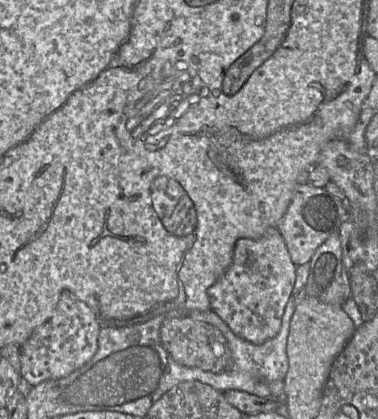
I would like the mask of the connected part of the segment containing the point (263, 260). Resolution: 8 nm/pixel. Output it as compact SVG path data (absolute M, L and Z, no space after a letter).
M277 228L268 229L258 239L238 239L231 265L207 291L211 311L238 337L255 345L265 343L280 330L295 284L296 267Z

